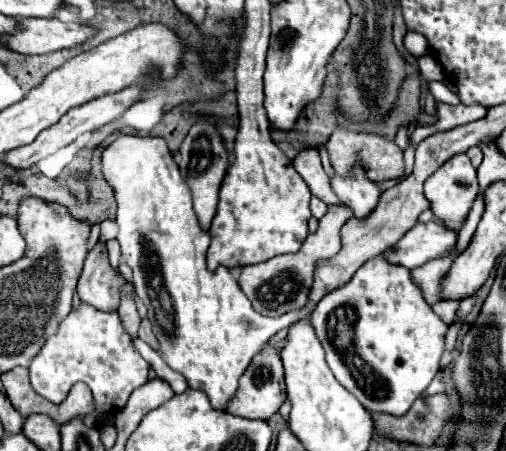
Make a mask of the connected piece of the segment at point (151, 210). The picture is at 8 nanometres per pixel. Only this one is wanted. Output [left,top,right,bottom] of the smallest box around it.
[100,135,288,409]

